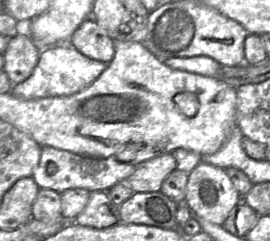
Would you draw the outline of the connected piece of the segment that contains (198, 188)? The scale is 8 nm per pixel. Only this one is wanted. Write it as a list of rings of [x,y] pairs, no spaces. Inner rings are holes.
[[[201,161],[188,174],[184,203],[196,218],[223,225],[242,198],[225,169]]]

